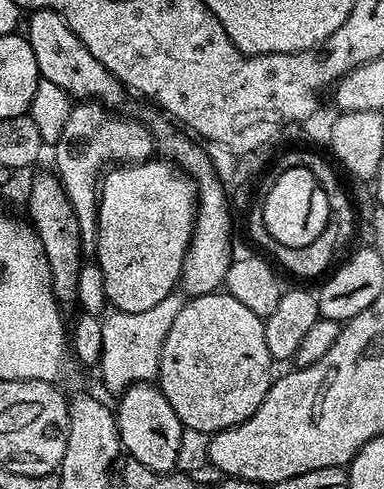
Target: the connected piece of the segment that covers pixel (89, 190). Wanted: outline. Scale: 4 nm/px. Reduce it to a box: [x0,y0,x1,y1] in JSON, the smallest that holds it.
[53,101,156,256]

